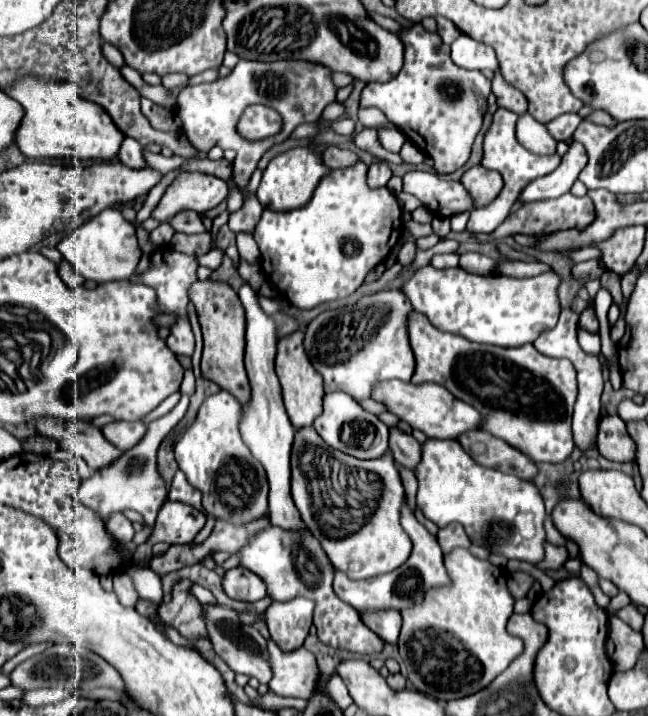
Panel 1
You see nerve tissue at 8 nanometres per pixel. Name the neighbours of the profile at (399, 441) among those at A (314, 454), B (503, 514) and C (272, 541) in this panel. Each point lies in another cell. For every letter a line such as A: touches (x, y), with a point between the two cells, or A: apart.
A: touches (392, 457)
B: touches (420, 458)
C: apart

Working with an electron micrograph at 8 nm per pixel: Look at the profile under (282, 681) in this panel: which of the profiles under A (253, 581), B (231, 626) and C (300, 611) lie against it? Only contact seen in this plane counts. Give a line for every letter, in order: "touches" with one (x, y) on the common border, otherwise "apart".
A: apart
B: touches (267, 662)
C: touches (282, 648)

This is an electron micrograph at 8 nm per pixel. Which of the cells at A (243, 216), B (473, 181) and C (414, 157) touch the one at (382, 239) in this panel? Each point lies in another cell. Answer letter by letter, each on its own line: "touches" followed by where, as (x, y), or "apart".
A: touches (257, 221)
B: apart
C: apart

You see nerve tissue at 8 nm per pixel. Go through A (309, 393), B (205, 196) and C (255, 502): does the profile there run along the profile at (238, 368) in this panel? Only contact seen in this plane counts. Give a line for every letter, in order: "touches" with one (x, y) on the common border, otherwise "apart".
A: apart
B: apart
C: touches (233, 395)

